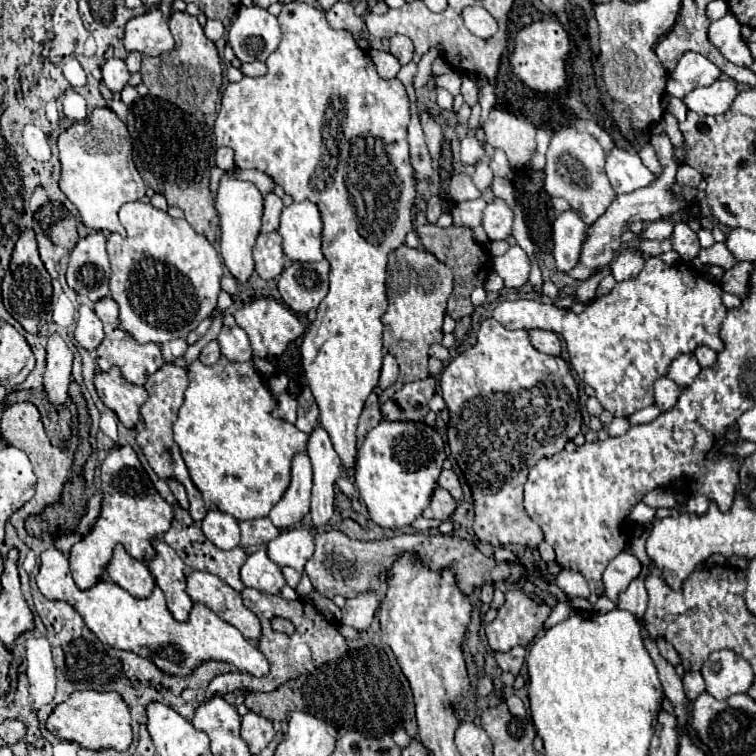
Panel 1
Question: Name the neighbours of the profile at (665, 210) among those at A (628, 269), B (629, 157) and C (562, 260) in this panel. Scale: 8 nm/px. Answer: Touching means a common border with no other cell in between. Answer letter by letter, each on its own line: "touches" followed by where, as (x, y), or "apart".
A: touches (614, 256)
B: touches (639, 188)
C: touches (579, 250)

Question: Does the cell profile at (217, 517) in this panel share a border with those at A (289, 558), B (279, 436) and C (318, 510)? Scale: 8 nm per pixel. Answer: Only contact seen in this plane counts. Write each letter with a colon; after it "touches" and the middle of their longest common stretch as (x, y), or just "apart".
A: apart
B: touches (225, 513)
C: apart

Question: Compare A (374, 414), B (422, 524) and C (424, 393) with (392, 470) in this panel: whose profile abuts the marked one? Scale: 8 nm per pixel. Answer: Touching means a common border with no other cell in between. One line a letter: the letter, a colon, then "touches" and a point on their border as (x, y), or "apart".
A: touches (367, 432)
B: touches (414, 519)
C: touches (402, 421)

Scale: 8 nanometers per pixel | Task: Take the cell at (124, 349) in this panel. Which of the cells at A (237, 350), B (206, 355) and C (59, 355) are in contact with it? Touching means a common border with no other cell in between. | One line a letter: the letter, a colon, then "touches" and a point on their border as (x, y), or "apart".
A: apart
B: apart
C: apart

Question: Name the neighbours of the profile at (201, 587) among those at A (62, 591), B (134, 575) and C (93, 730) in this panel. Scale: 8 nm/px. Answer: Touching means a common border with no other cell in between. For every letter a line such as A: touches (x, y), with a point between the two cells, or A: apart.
A: touches (225, 621)
B: apart
C: apart

